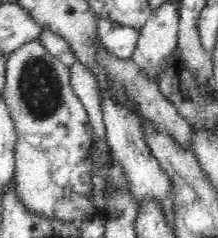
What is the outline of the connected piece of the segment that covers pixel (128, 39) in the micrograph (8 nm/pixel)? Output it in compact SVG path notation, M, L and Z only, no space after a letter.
M98 18L97 25L99 40L108 52L120 59L131 58L136 50L138 29L103 18Z

